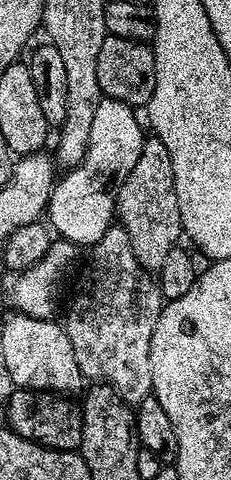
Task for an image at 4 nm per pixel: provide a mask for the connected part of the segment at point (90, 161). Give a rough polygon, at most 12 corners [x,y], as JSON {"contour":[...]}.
{"contour":[[102,97],[87,152],[49,193],[58,239],[92,248],[145,151],[134,107]]}

